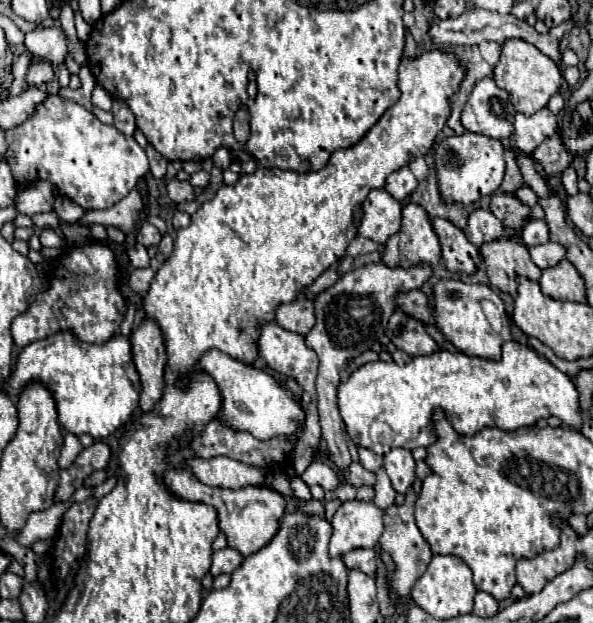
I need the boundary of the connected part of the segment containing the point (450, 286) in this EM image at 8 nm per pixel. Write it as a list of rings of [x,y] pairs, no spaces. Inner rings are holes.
[[[439,280],[435,286],[435,294],[431,298],[433,308],[435,308],[435,320],[437,320],[437,328],[445,334],[445,338],[449,338],[463,354],[467,356],[477,356],[477,358],[487,358],[487,360],[499,360],[501,356],[501,346],[509,340],[513,340],[511,336],[511,328],[509,328],[509,320],[503,312],[503,302],[501,298],[485,284],[465,284],[461,280]],[[489,300],[493,302],[497,308],[501,308],[501,318],[503,318],[503,326],[501,330],[493,330],[493,326],[489,324],[481,302]]]

